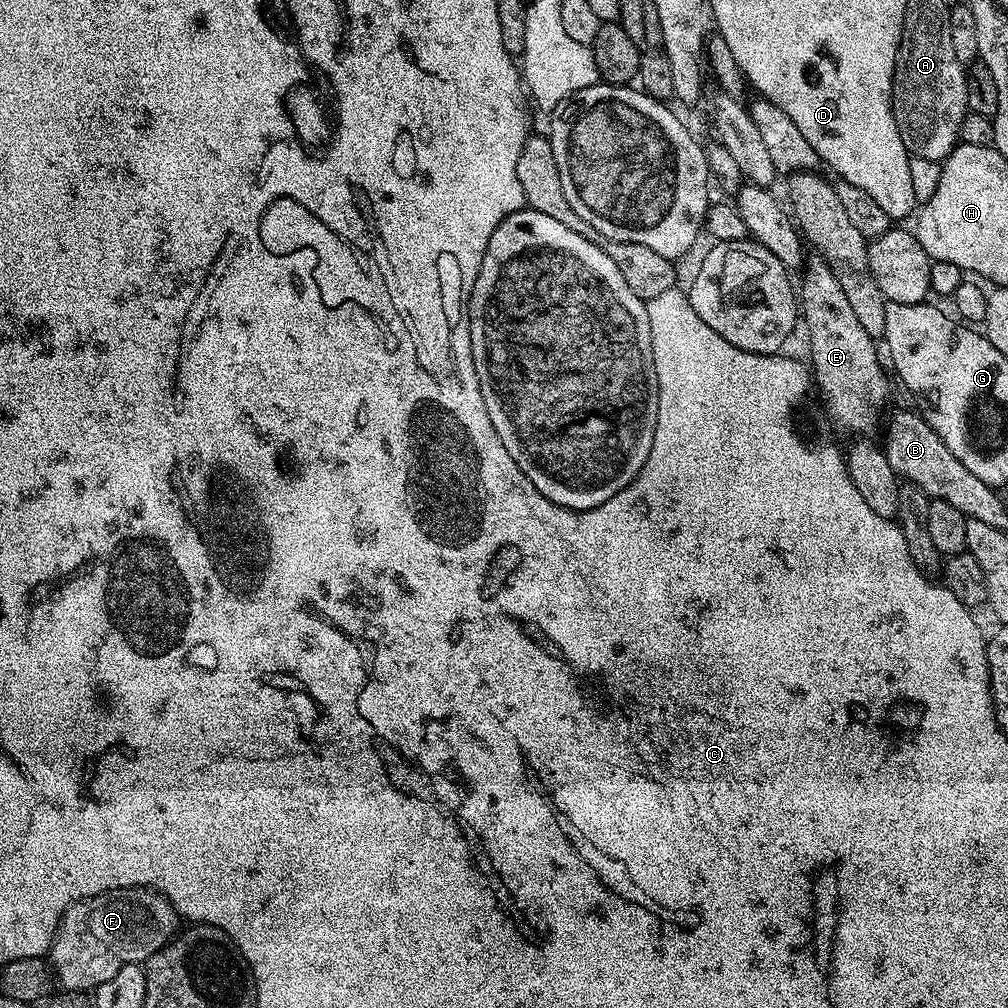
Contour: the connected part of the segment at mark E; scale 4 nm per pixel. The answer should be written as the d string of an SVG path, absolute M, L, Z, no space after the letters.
M820 255L807 257L804 274L804 285L798 288L798 308L808 327L808 348L812 351L810 372L815 387L831 403L831 419L837 429L856 432L852 434L872 434L876 423L877 428L881 423L880 407L888 400L889 373L886 368L884 373L880 365L877 341L862 330L838 278L834 278L830 266Z

